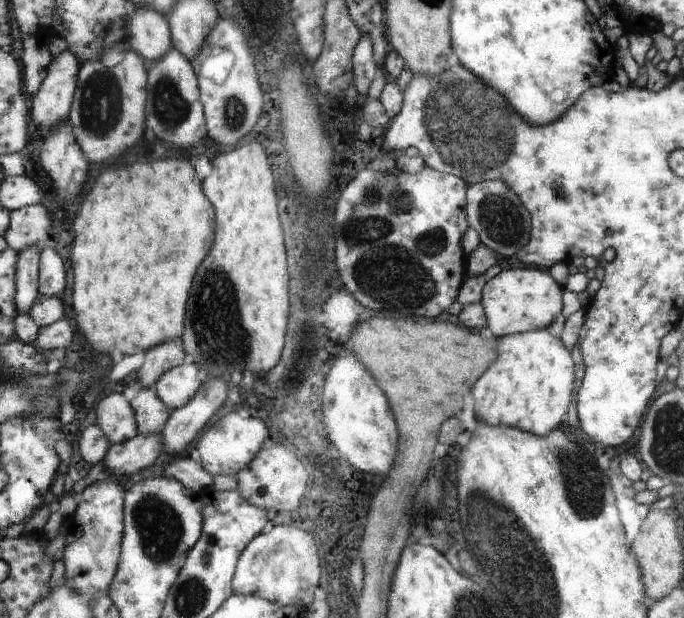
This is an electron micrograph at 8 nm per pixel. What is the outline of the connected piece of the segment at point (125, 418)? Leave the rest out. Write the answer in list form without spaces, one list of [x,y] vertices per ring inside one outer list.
[[[110,393],[101,398],[96,403],[96,412],[96,424],[111,445],[128,442],[139,433],[135,410],[122,393]]]

